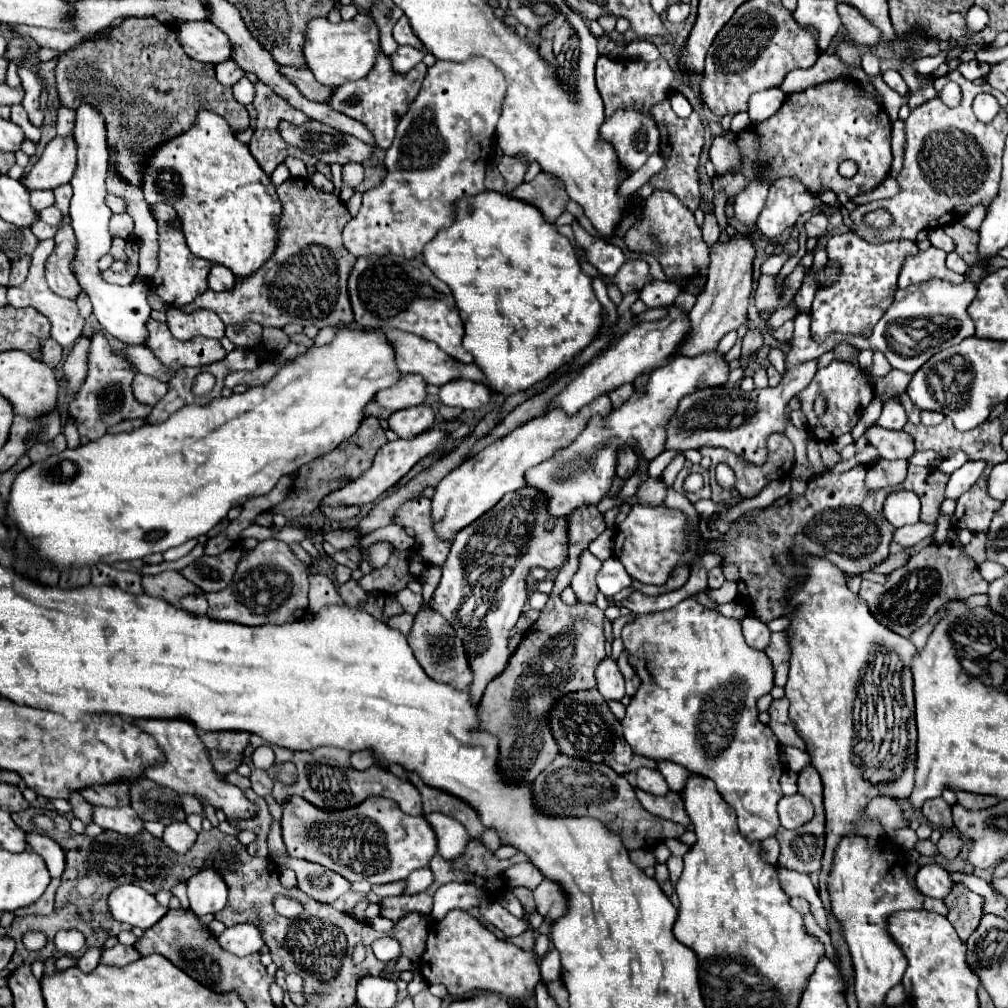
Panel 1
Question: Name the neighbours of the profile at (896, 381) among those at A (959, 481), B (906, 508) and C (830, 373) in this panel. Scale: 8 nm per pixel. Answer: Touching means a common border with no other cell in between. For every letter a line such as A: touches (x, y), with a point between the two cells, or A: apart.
A: apart
B: apart
C: touches (871, 385)

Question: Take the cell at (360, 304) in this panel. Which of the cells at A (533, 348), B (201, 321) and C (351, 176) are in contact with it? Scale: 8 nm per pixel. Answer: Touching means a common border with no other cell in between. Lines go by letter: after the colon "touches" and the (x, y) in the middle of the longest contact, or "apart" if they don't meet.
A: touches (455, 304)
B: apart
C: apart

